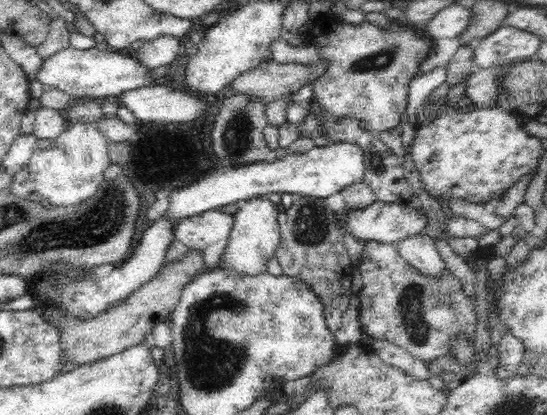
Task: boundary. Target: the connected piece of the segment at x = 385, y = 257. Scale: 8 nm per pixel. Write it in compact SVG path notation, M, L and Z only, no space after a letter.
M365 241L361 263L359 264L360 277L362 277L361 290L358 293L359 319L362 330L374 339L389 340L408 350L414 358L424 361L434 361L438 356L449 354L450 341L460 333L468 337L472 343L476 330L476 311L474 301L464 295L460 281L449 270L445 276L438 279L420 274L411 264L408 264L398 252L396 244L382 244L376 241Z

